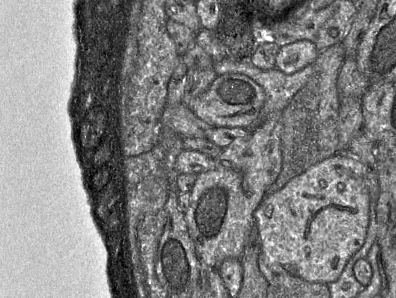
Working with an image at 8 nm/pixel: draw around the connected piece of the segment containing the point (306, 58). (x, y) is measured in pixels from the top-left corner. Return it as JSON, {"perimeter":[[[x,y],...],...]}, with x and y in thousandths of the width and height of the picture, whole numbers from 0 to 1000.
{"perimeter":[[[755,134],[710,154],[694,195],[694,225],[720,248],[740,248],[780,215],[790,215],[806,174],[793,144]]]}

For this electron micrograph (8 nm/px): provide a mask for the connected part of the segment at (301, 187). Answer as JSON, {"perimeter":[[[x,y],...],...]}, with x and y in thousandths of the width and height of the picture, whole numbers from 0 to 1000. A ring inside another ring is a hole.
{"perimeter":[[[854,510],[737,597],[712,634],[672,654],[641,711],[659,852],[694,919],[732,919],[780,946],[848,943],[879,872],[914,829],[932,755],[934,654],[917,550],[879,510]]]}

